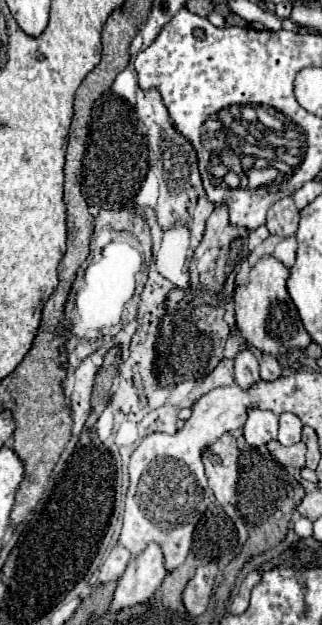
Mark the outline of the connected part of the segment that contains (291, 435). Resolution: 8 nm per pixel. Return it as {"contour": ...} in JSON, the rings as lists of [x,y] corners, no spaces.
{"contour":[[[284,412],[280,414],[280,430],[278,430],[278,442],[284,446],[292,446],[300,442],[300,432],[302,432],[302,422],[296,414]]]}

